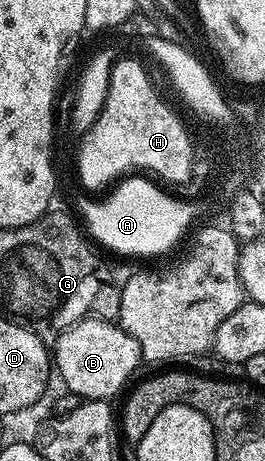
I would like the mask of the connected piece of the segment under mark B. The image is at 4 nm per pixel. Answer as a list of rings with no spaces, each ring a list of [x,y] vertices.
[[[86,318],[72,324],[56,337],[57,345],[52,345],[51,348],[56,375],[58,372],[65,383],[64,387],[81,396],[82,401],[113,398],[121,387],[124,389],[134,379],[133,371],[143,364],[139,342],[135,342],[131,334],[123,331],[120,323],[112,319],[93,319]]]

